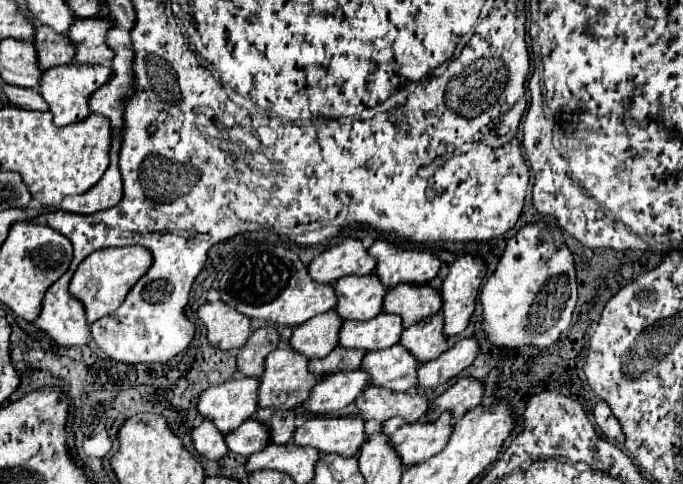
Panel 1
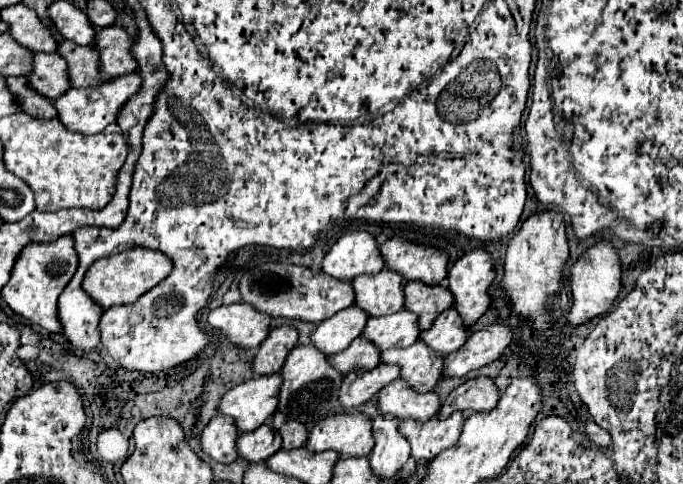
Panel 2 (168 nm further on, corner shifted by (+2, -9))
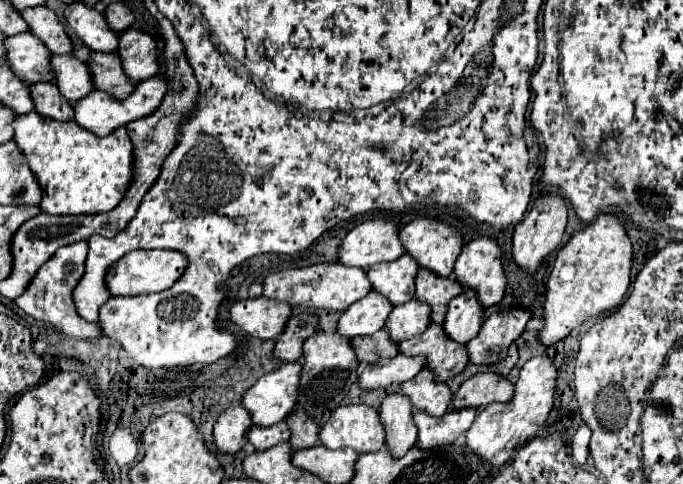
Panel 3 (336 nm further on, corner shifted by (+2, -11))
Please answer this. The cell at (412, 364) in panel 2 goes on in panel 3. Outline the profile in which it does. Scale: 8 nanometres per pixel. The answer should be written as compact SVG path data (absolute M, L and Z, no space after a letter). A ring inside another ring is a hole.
M432 323L422 335L400 343L404 355L426 355L426 367L436 373L436 379L448 381L468 365L468 349L462 343L448 339L442 325Z

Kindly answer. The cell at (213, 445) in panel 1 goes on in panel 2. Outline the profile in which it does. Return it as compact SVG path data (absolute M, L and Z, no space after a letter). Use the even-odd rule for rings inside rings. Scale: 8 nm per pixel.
M216 415L210 419L210 423L204 427L200 437L202 449L206 455L210 455L218 463L232 463L236 453L236 427L232 425L230 417Z

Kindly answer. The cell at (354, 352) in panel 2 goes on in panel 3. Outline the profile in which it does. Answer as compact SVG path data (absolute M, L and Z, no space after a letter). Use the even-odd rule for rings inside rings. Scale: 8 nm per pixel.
M380 329L374 335L364 335L358 339L352 339L352 345L358 355L358 361L364 365L376 363L378 359L386 359L386 357L396 357L400 353L398 343L394 343L390 339L386 329Z

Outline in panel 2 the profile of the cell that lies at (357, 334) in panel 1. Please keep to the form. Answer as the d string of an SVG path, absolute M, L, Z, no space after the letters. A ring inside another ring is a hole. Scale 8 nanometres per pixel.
M406 309L388 317L370 317L360 333L360 339L374 343L380 351L392 347L408 347L416 343L420 329L416 325L416 315Z

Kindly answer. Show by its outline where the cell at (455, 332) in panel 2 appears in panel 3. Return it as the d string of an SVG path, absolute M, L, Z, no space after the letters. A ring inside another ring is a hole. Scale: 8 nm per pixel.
M464 289L464 293L452 299L452 303L448 305L444 331L450 339L458 343L468 343L470 339L474 339L474 335L480 331L484 323L482 315L484 315L484 307L480 305L476 291Z

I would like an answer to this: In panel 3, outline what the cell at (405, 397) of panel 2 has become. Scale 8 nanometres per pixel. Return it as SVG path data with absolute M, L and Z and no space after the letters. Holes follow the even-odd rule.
M422 369L414 379L400 385L400 393L408 395L414 409L426 411L428 415L444 415L446 413L446 393L448 405L452 403L452 391L444 381L436 381L436 375L430 369Z

